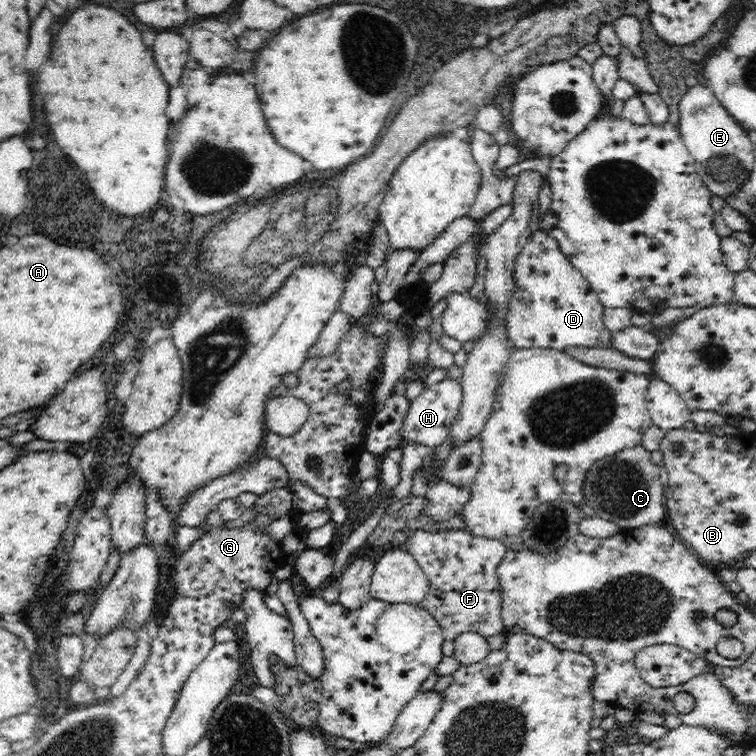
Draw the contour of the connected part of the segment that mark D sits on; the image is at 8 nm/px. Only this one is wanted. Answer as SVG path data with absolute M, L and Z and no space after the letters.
M533 228L528 244L524 245L512 263L512 272L515 287L507 300L503 316L507 341L512 351L538 347L566 353L570 348L612 348L612 332L604 323L605 306L586 277L572 265L572 261L560 249L558 241L548 231Z

